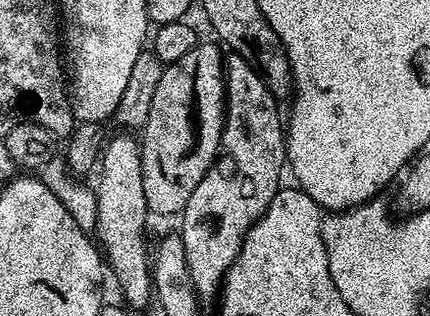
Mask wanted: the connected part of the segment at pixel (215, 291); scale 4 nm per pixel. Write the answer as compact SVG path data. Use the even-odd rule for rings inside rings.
M230 54L225 59L225 129L221 132L221 150L216 159L207 169L207 173L203 177L203 181L199 181L199 185L195 185L195 193L191 193L191 201L187 201L184 211L179 216L181 228L179 234L183 241L183 249L185 250L185 269L187 272L188 282L191 284L198 300L205 299L216 300L225 281L225 272L231 269L231 265L235 261L235 257L239 253L239 249L245 240L245 234L251 229L251 225L260 215L271 205L271 197L275 197L275 193L282 186L281 167L286 166L285 158L285 127L283 126L283 111L280 111L279 101L267 89L267 85L263 81L263 77L259 77L259 73L255 73L255 69L251 69L251 65L247 65L247 61L241 55Z

